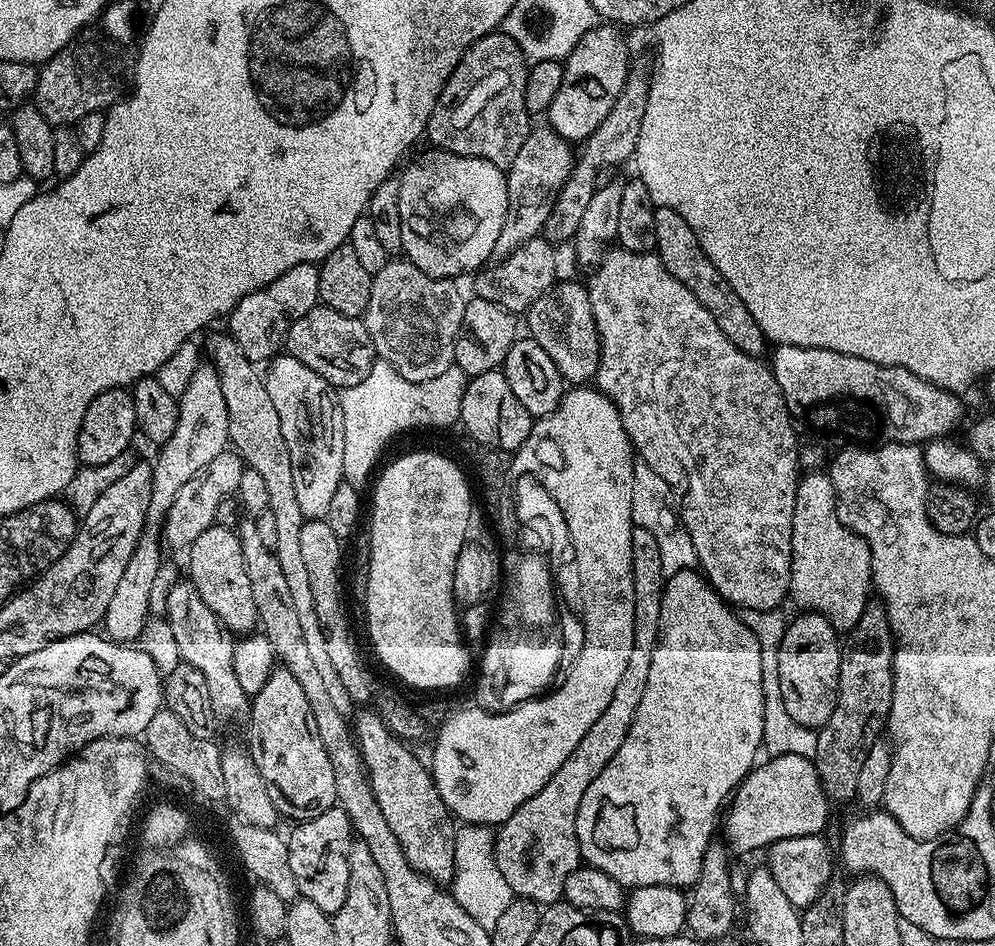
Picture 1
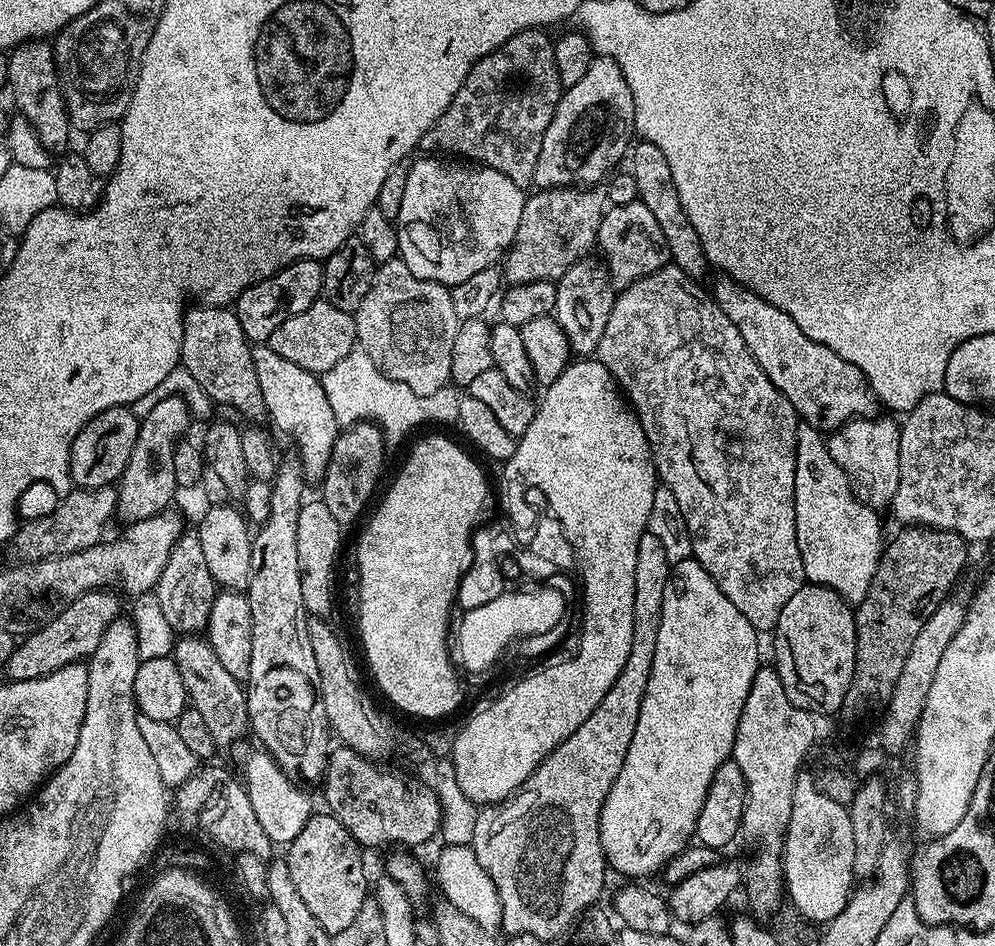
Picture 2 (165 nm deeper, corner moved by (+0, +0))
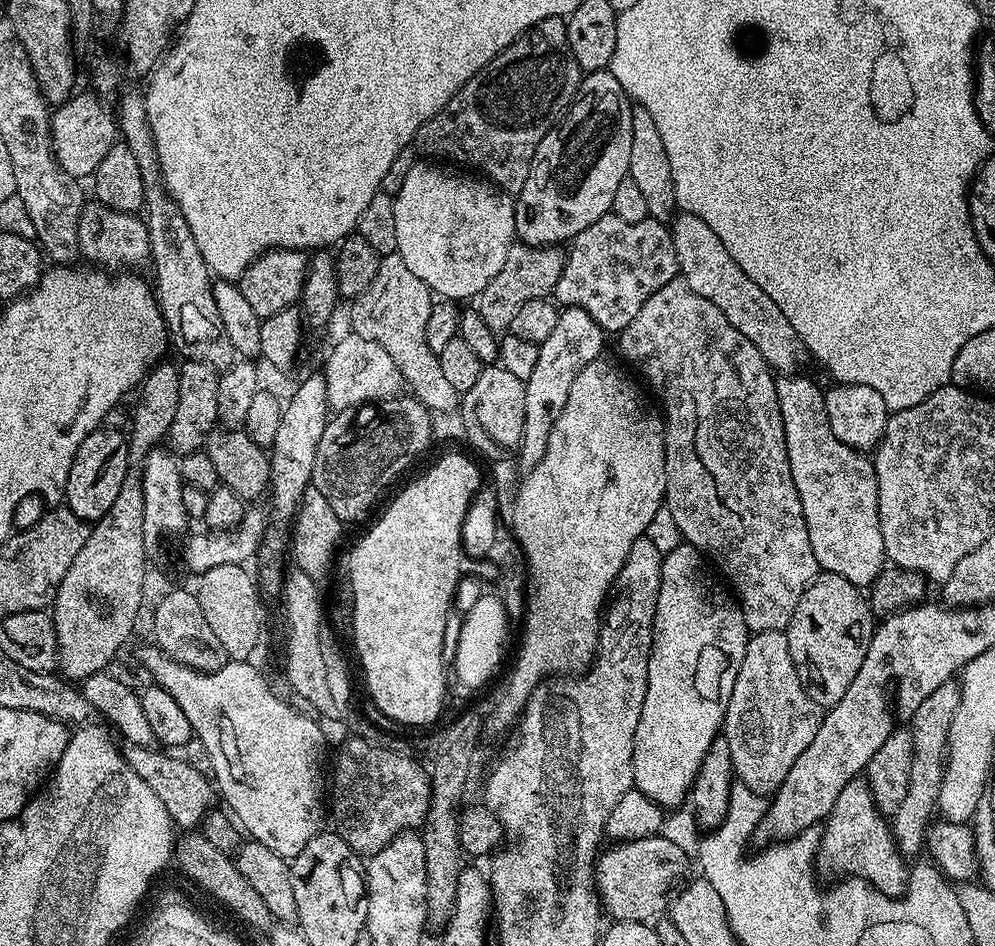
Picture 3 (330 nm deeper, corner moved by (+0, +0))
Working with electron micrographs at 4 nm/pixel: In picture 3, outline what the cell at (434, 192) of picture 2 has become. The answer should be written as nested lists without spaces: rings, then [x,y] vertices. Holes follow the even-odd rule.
[[[432,162],[416,163],[410,174],[406,174],[400,189],[395,192],[394,223],[398,230],[396,252],[402,262],[410,266],[410,271],[417,278],[422,278],[422,282],[426,282],[426,286],[437,297],[461,302],[460,300],[468,300],[471,296],[472,299],[479,297],[494,274],[502,270],[502,262],[506,262],[506,254],[512,249],[516,235],[516,206],[509,193],[501,192],[491,183],[472,174],[455,176],[440,168],[443,167]]]

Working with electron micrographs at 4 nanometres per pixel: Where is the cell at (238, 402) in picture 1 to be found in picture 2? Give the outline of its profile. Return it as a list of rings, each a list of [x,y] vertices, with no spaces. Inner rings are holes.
[[[197,303],[196,308],[189,307],[184,313],[184,329],[182,330],[182,350],[180,351],[180,364],[185,368],[190,375],[194,376],[194,381],[198,382],[199,386],[206,392],[209,398],[217,405],[225,404],[228,408],[233,408],[236,412],[241,412],[245,416],[245,421],[256,422],[259,416],[265,415],[264,399],[262,398],[262,386],[258,386],[258,374],[254,374],[254,358],[252,357],[253,345],[246,338],[246,334],[242,334],[242,326],[238,322],[235,311],[228,306],[213,306],[210,304]]]

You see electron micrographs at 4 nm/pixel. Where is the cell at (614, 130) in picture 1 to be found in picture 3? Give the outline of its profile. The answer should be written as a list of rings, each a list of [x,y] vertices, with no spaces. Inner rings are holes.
[[[513,243],[512,249],[506,254],[506,262],[502,262],[502,270],[494,274],[478,297],[478,311],[486,326],[497,334],[507,333],[510,322],[514,322],[514,314],[518,314],[525,302],[543,300],[555,289],[564,269],[564,258],[565,253],[556,246],[531,248],[528,244]]]

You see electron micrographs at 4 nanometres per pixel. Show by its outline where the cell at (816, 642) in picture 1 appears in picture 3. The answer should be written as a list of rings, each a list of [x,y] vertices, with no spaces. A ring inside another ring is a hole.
[[[821,571],[816,581],[798,598],[794,614],[786,629],[790,642],[790,658],[798,670],[804,689],[827,710],[850,690],[850,682],[862,670],[874,631],[874,613],[861,589],[855,588],[838,574]]]

